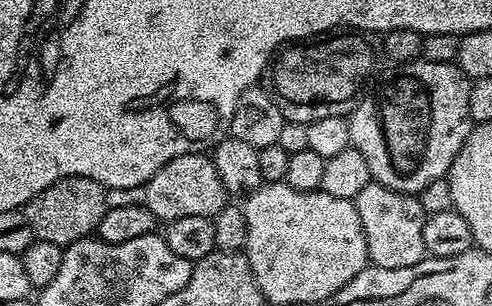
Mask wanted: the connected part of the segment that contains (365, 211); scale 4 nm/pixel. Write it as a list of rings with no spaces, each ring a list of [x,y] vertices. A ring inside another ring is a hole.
[[[372,180],[361,188],[361,192],[357,192],[353,201],[357,216],[361,216],[370,265],[377,268],[409,268],[428,257],[424,239],[427,213],[421,208],[416,195],[393,192],[391,188],[385,188],[385,184]]]

